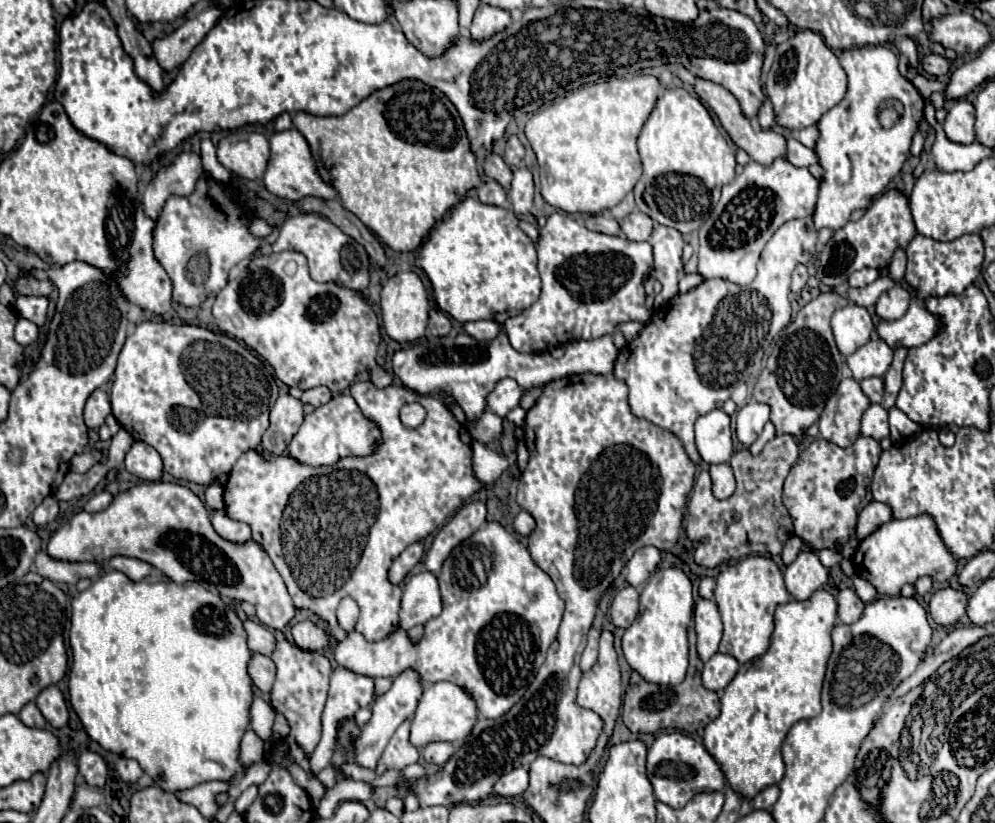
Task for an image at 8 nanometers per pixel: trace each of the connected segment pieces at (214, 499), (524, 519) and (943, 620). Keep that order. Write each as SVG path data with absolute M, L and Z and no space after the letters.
M218 481L206 487L204 497L206 497L206 503L208 503L210 509L222 509L222 507L224 507L224 503L222 503L222 493L224 493L224 489L222 489L222 485L220 485Z
M520 511L514 519L514 529L520 535L530 535L534 529L534 517L528 511Z
M944 587L932 593L928 611L938 625L950 627L956 625L958 619L966 613L966 603L968 603L968 595L962 589Z

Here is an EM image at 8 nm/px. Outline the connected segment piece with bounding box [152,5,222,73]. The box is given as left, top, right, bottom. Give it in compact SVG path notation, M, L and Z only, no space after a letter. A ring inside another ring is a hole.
M210 5L208 9L198 13L194 19L186 21L172 35L166 35L164 39L154 41L152 49L154 49L154 57L156 57L158 65L166 73L170 73L178 65L182 65L182 61L188 59L188 55L200 43L200 39L204 39L204 35L216 25L216 19L220 15L222 15L222 11L216 5Z

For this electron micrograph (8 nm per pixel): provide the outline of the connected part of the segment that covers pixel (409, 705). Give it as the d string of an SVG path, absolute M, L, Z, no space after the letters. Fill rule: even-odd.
M406 669L406 671L402 671L402 673L394 679L392 687L390 687L384 695L376 697L376 701L374 701L374 705L372 705L372 717L370 717L370 721L364 725L364 729L360 731L360 735L358 735L356 743L354 743L358 765L368 767L368 769L376 769L376 763L378 763L378 759L380 759L384 747L388 745L390 737L394 735L396 727L398 727L404 719L410 719L410 717L414 715L414 711L416 711L416 707L418 707L418 701L420 701L420 697L422 697L422 691L424 691L424 687L422 687L420 675L418 675L414 669Z

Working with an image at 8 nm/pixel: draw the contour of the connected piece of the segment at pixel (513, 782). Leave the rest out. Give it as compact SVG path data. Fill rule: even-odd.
M524 767L512 769L494 783L494 793L502 797L518 797L528 787L528 771Z

